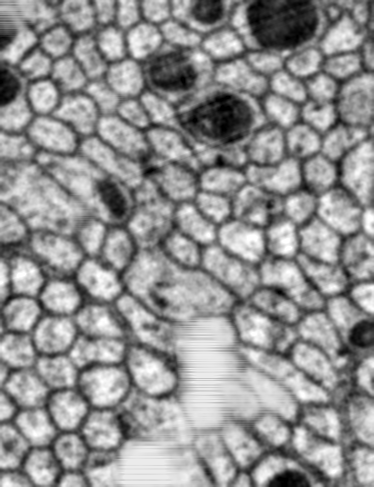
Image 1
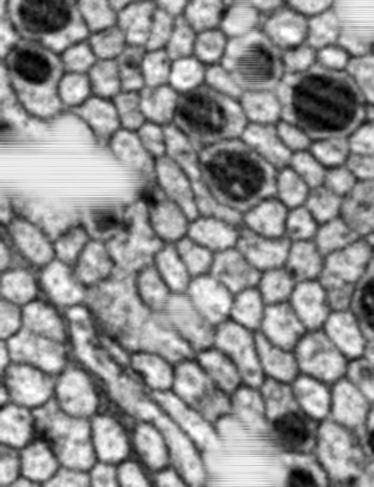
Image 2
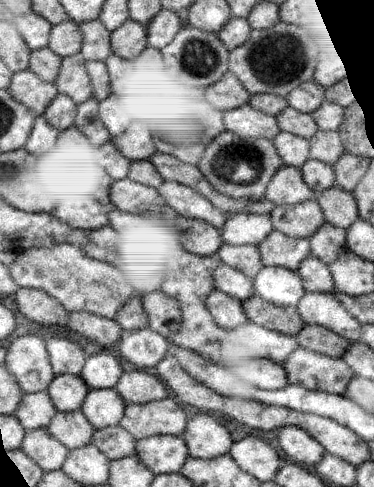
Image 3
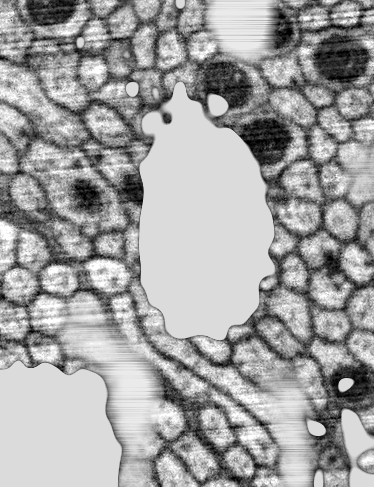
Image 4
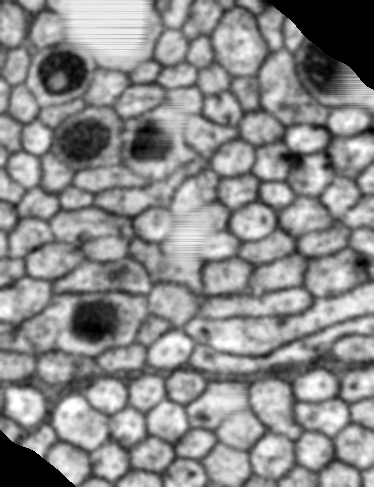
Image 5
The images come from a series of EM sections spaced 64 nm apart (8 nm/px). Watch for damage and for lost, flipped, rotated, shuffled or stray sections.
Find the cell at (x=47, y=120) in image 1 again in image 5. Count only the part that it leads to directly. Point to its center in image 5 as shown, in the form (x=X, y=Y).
(x=52, y=260)

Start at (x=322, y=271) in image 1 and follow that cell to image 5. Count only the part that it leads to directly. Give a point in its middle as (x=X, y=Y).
(x=343, y=193)

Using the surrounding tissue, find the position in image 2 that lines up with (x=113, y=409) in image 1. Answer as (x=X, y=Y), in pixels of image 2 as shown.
(x=29, y=408)

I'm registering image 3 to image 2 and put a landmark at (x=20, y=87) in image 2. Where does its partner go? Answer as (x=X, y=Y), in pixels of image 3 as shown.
(x=6, y=195)

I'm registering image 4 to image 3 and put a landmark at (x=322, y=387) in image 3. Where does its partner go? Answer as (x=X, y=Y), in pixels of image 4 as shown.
(x=257, y=377)

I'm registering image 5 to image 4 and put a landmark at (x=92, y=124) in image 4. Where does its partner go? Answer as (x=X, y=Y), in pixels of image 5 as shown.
(x=37, y=274)

